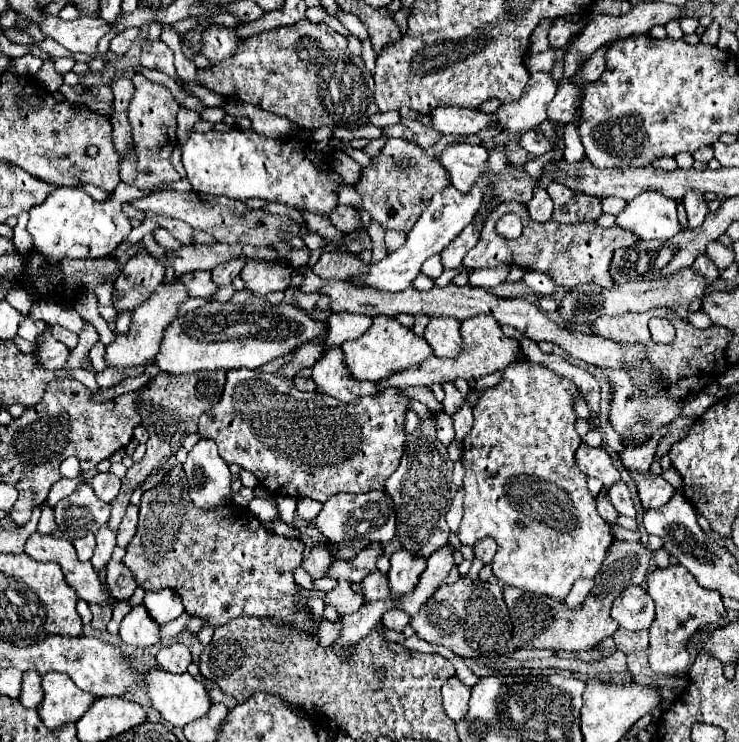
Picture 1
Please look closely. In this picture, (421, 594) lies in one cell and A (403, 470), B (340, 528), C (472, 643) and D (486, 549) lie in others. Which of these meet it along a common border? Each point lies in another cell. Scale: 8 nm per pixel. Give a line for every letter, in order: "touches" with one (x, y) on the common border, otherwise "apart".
A: touches (438, 549)
B: apart
C: touches (425, 600)
D: apart

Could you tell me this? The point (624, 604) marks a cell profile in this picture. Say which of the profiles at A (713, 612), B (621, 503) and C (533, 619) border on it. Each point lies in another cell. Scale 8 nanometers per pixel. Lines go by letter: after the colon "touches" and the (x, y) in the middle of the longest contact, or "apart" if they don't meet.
A: touches (654, 607)
B: apart
C: touches (615, 599)

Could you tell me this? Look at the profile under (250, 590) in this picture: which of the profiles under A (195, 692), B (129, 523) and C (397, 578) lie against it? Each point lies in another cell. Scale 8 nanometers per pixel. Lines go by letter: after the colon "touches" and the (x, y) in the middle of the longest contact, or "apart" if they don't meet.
A: apart
B: touches (136, 528)
C: apart

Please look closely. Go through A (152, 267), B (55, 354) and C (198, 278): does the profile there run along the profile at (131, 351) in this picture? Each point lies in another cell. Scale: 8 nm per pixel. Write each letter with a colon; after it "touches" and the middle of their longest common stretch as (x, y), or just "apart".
A: touches (149, 298)
B: apart
C: touches (184, 286)

